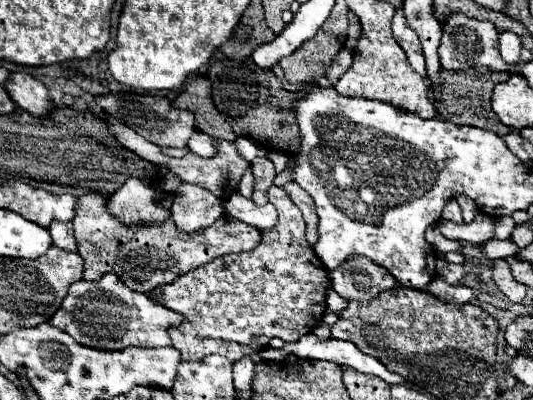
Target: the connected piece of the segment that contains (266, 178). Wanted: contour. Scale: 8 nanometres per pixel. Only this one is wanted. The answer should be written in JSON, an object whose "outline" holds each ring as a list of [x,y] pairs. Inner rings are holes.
{"outline":[[[258,157],[252,163],[252,173],[254,173],[252,201],[256,205],[264,205],[268,201],[268,189],[274,185],[274,177],[276,177],[274,163],[266,157]]]}

